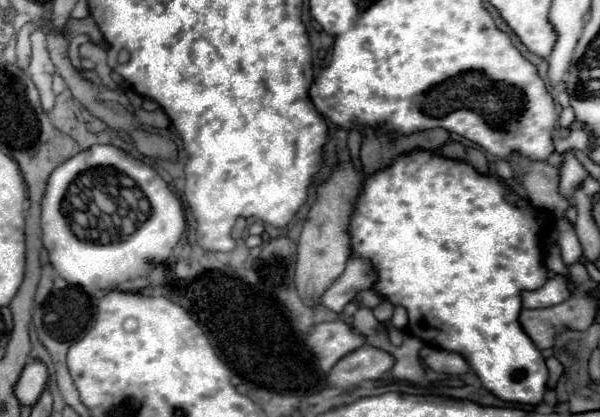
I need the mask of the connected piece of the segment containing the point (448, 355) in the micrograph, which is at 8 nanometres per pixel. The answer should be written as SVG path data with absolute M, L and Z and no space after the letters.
M425 346L421 350L421 358L435 372L445 372L445 374L455 374L455 376L469 372L469 364L461 354L455 354L437 346Z

